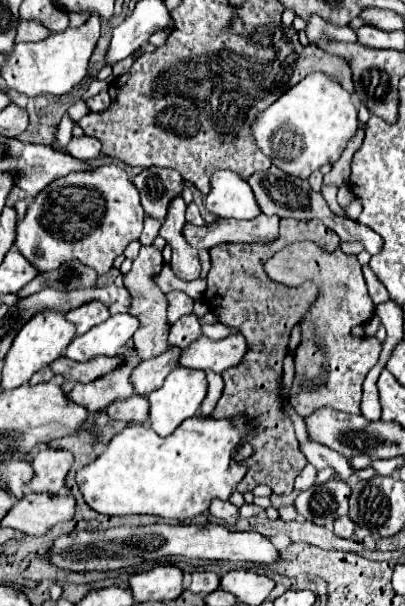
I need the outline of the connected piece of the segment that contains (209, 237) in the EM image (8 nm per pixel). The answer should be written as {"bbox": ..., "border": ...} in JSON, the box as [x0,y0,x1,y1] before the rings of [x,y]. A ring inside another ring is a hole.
{"bbox":[183,214,279,248],"border":[[[259,214],[255,220],[225,220],[217,218],[213,224],[187,226],[183,236],[193,248],[211,248],[223,242],[259,242],[269,244],[279,236],[279,216]]]}

